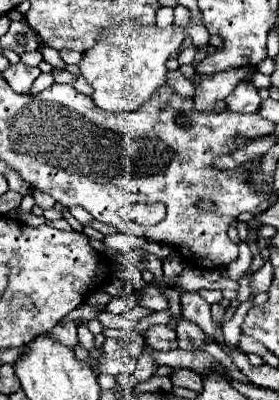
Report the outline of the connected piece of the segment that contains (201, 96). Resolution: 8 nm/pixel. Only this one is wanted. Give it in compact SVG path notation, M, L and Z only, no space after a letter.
M244 66L244 68L236 68L236 70L226 70L226 72L214 74L214 76L196 76L196 80L200 84L200 90L196 90L196 98L194 98L196 110L198 112L226 110L224 98L252 70L254 70L254 66Z

